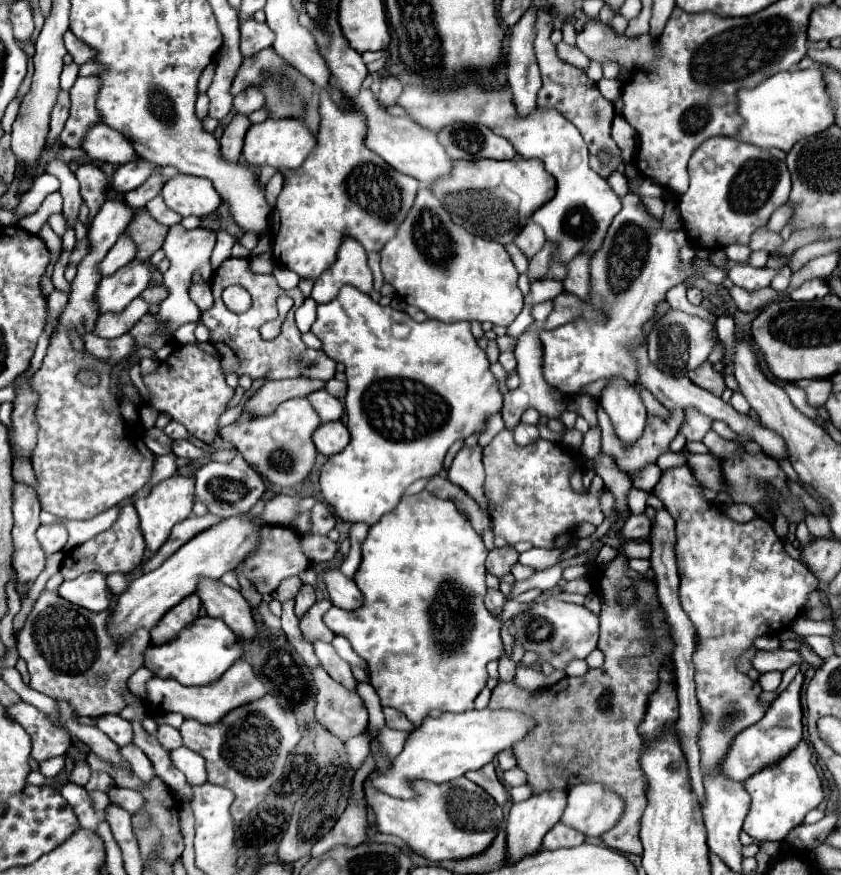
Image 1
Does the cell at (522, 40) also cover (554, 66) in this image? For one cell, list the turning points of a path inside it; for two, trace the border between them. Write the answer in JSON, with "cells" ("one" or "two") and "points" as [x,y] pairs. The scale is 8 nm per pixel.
{"cells":"two","points":[[535,7],[536,22],[535,39],[533,42],[533,46],[542,80],[542,88],[540,89],[540,92],[537,96],[537,108]]}

